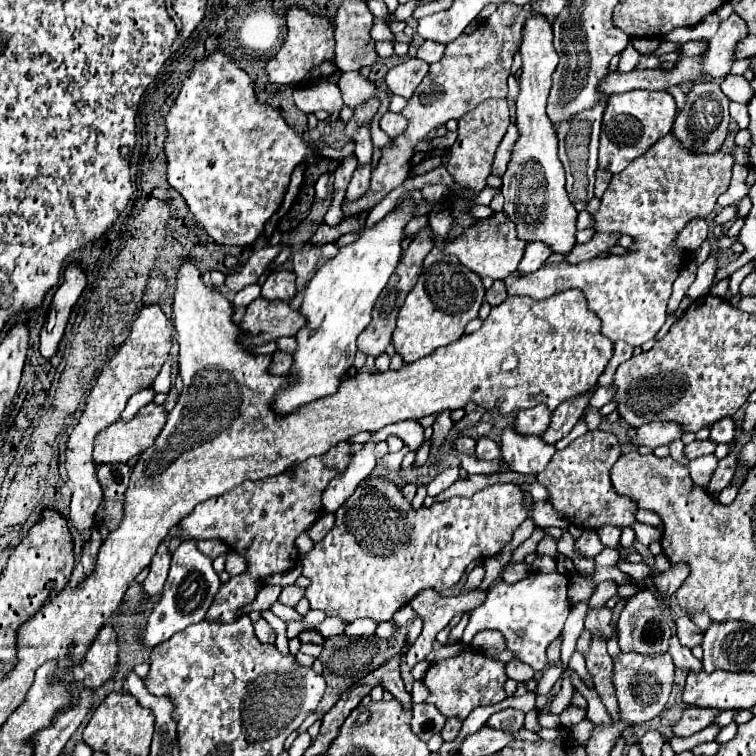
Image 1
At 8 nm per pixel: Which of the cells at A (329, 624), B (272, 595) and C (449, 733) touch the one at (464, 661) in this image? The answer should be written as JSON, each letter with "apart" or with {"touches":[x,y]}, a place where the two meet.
{"A":"apart","B":"apart","C":{"touches":[454,717]}}

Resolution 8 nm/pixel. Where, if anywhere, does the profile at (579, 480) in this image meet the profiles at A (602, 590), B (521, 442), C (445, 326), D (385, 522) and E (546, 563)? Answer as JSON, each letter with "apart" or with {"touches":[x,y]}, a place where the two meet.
{"A":"apart","B":{"touches":[546,464]},"C":"apart","D":{"touches":[558,512]},"E":"apart"}

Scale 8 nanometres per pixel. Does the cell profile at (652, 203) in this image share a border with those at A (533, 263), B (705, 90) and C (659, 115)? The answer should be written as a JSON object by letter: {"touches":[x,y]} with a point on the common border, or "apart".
{"A":{"touches":[530,272]},"B":{"touches":[689,150]},"C":{"touches":[641,154]}}

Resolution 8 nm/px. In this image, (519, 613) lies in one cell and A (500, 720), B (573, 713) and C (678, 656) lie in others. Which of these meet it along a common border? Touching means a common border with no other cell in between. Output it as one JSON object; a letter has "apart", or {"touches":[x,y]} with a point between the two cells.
{"A":"apart","B":"apart","C":"apart"}

